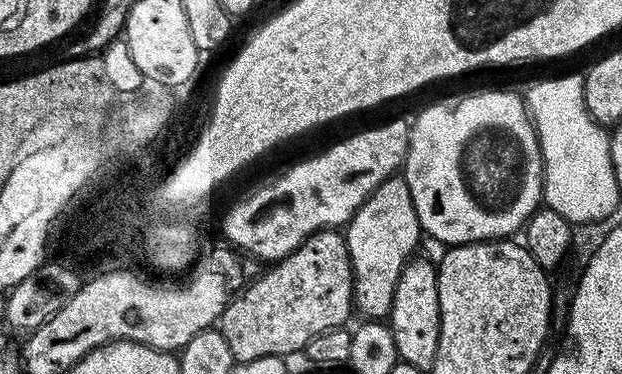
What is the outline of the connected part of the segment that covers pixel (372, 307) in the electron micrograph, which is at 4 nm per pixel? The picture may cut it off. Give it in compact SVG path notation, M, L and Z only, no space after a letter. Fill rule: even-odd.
M405 175L388 177L359 206L349 224L345 225L344 235L354 271L354 307L357 315L362 315L370 322L381 321L389 317L392 297L396 294L396 282L400 282L404 266L419 251L418 239L424 236Z

